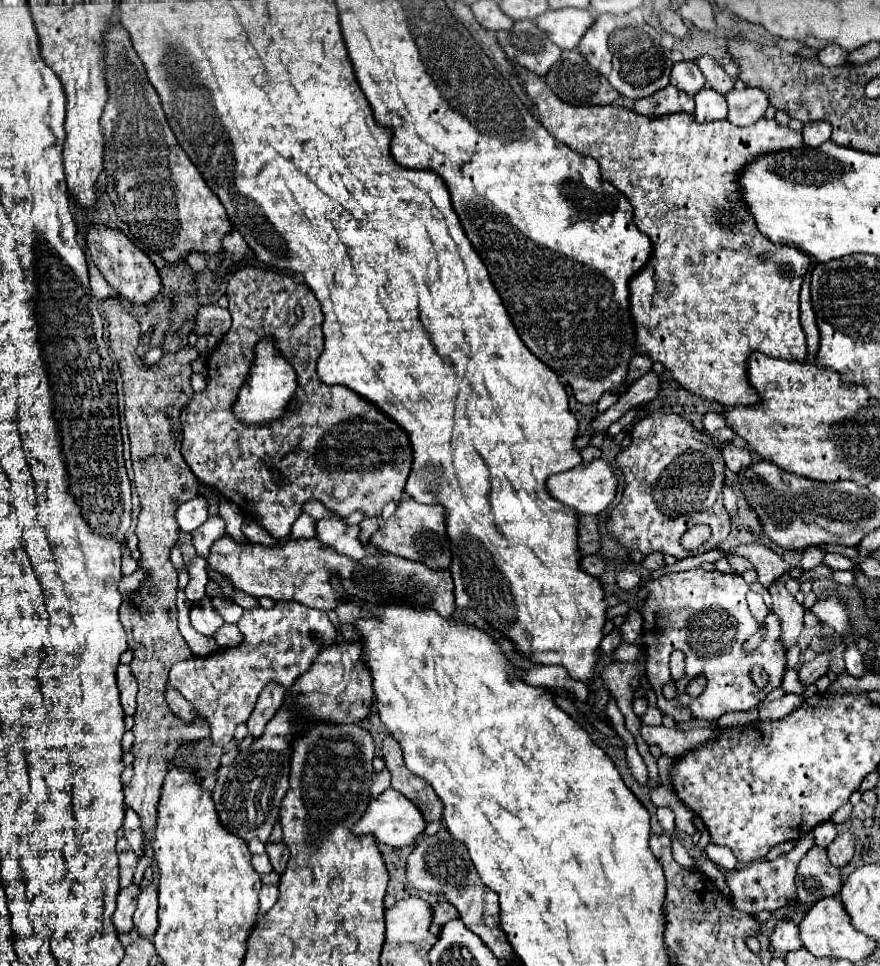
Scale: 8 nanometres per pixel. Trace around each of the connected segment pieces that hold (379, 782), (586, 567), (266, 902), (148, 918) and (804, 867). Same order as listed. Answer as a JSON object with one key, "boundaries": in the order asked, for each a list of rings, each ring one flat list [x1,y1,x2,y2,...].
{"boundaries":[[[383,769,381,773,375,773,373,779,371,779,371,795,379,795,389,785,391,785,391,775,389,775,387,769]],[[587,555,587,557,583,557,583,561,581,561,581,567,583,567,583,571,587,571,589,575,593,575,593,577,599,577,599,575,603,575,603,571,605,571,605,559,603,557,599,557,599,555]],[[263,885,259,891,259,899,261,899,261,905,259,905,261,913,267,913,277,901,277,885]],[[149,883,145,889,139,891,137,897,137,909,133,915,135,929,141,937,153,937,157,929,157,885]],[[815,845,799,861,795,885,797,885,797,899,807,905,813,905,825,897,837,897,843,887,841,869,833,867,827,859,827,851]]]}

